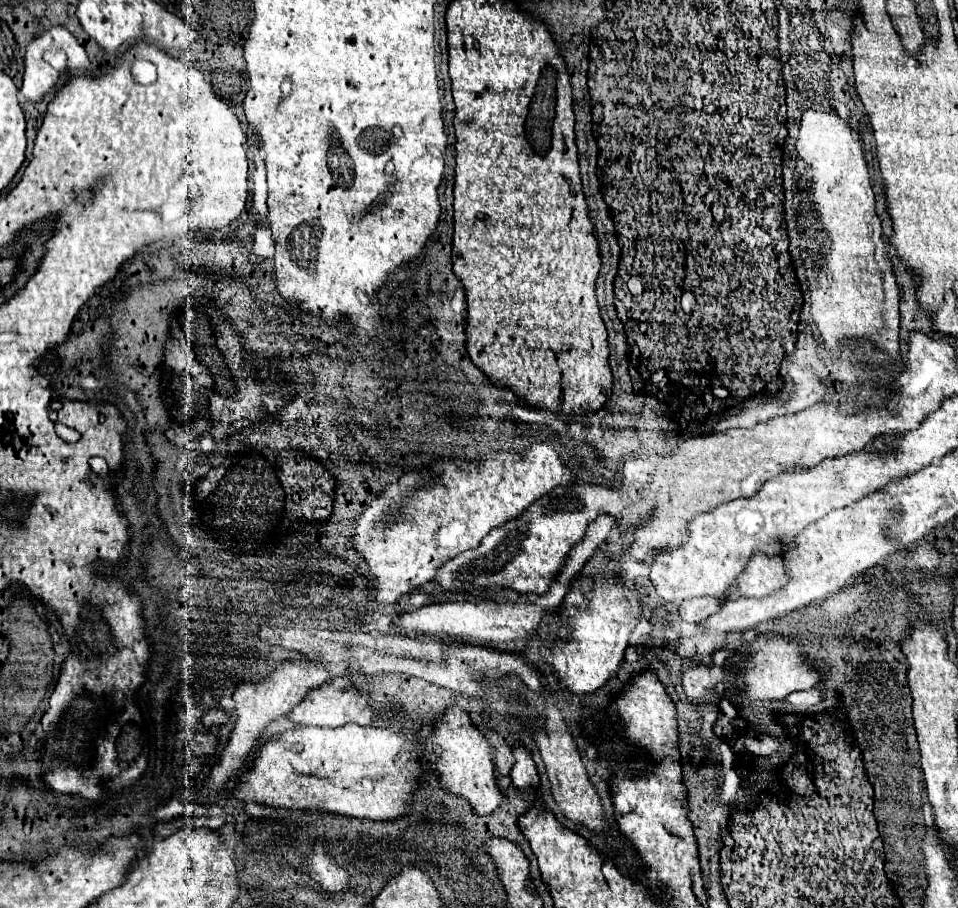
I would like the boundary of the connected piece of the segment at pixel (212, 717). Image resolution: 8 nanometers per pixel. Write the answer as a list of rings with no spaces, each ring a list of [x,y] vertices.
[[[207,710],[201,718],[201,722],[211,728],[211,726],[217,726],[217,724],[227,724],[229,722],[229,716],[225,710]]]

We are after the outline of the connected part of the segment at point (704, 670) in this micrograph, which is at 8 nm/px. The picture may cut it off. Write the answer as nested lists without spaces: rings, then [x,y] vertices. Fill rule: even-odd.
[[[699,666],[699,668],[687,670],[683,674],[683,688],[685,688],[685,692],[691,700],[713,702],[711,692],[715,690],[715,686],[717,686],[717,682],[713,678],[709,678],[709,668],[707,666]]]

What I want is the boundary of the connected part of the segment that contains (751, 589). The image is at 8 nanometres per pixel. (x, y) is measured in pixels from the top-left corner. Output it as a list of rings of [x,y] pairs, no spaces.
[[[755,552],[745,568],[745,572],[737,578],[737,582],[727,590],[727,600],[739,598],[739,596],[753,596],[761,598],[767,594],[773,594],[775,590],[783,588],[787,584],[787,574],[783,570],[783,554],[765,556],[761,552]]]

